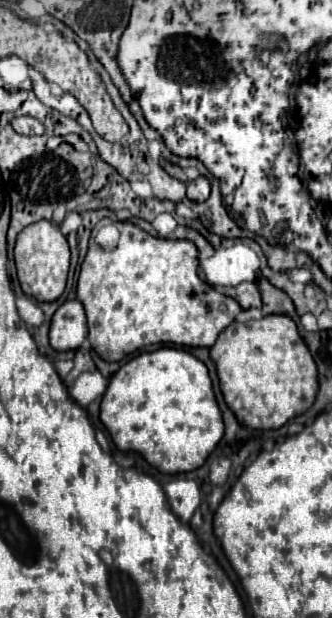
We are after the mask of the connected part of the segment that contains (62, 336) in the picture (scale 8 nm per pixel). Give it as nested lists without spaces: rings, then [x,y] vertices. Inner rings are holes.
[[[65,301],[51,319],[49,341],[57,351],[79,349],[87,337],[87,315],[81,301]]]

